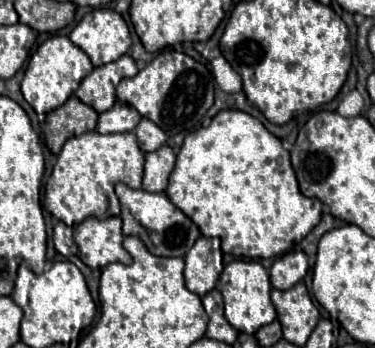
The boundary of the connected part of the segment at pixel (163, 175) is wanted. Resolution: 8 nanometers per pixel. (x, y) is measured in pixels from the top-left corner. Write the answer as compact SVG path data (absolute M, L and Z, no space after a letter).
M168 144L146 154L144 166L144 190L146 192L164 192L168 188L170 172L174 170L176 156Z

